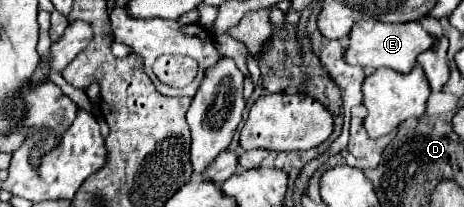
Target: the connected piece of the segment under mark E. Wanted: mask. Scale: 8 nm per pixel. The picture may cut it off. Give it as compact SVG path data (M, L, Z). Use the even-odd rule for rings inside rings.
M357 20L353 24L349 36L349 44L345 50L345 62L357 64L361 68L391 68L395 72L409 72L417 62L417 56L431 48L433 36L423 30L419 22L405 22L405 24L385 24L379 20Z

